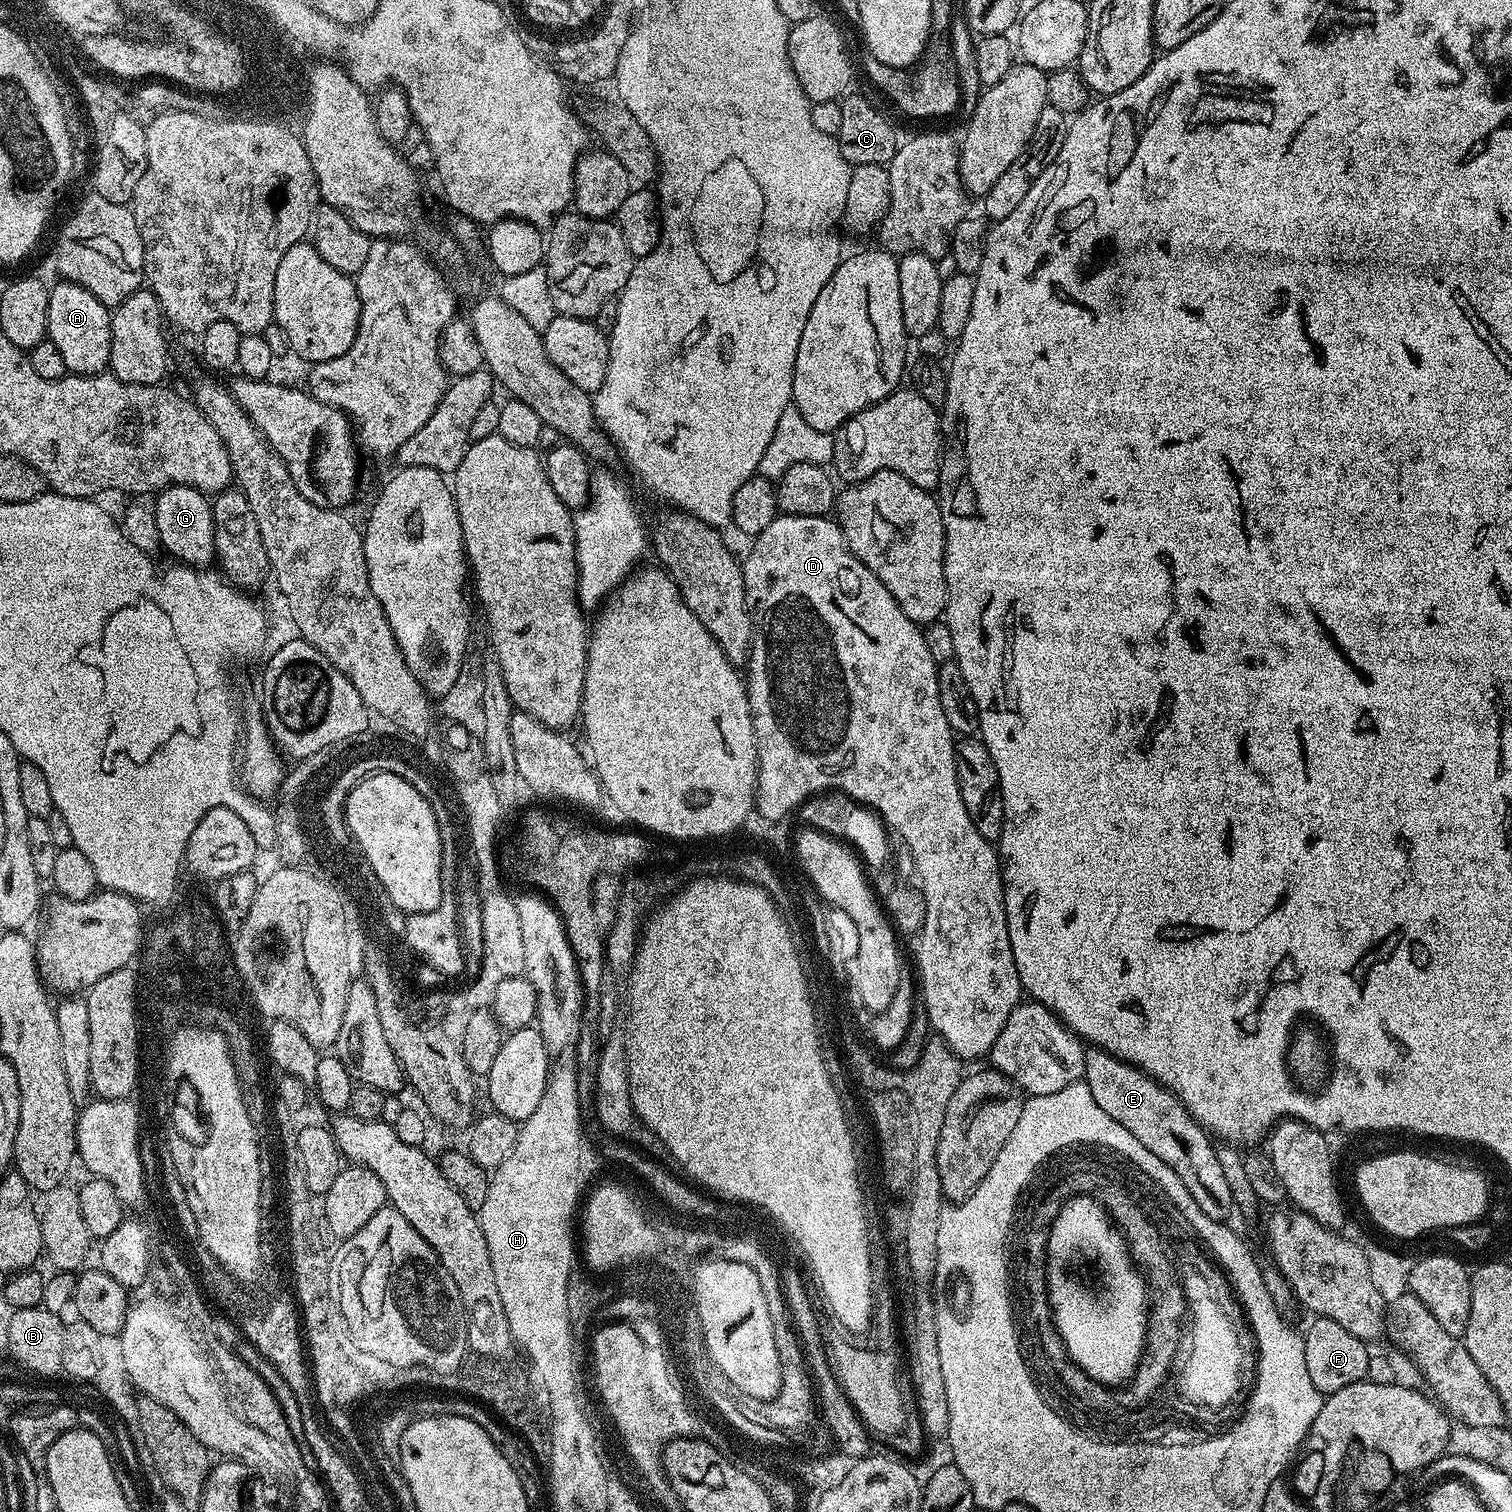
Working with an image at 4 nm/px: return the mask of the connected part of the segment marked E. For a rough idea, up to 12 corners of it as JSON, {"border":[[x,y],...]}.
{"border":[[1104,1048],[1094,1102],[1162,1158],[1206,1218],[1234,1212],[1217,1145],[1169,1088]]}

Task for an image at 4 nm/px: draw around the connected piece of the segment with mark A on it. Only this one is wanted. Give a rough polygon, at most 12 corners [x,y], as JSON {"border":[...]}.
{"border":[[69,280],[48,288],[47,339],[73,376],[108,368],[112,312]]}

